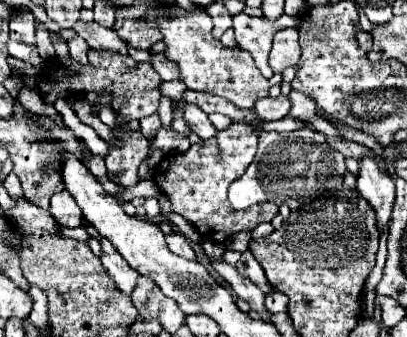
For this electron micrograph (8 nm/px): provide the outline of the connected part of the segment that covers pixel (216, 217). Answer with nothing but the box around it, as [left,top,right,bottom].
[153,123,279,243]

